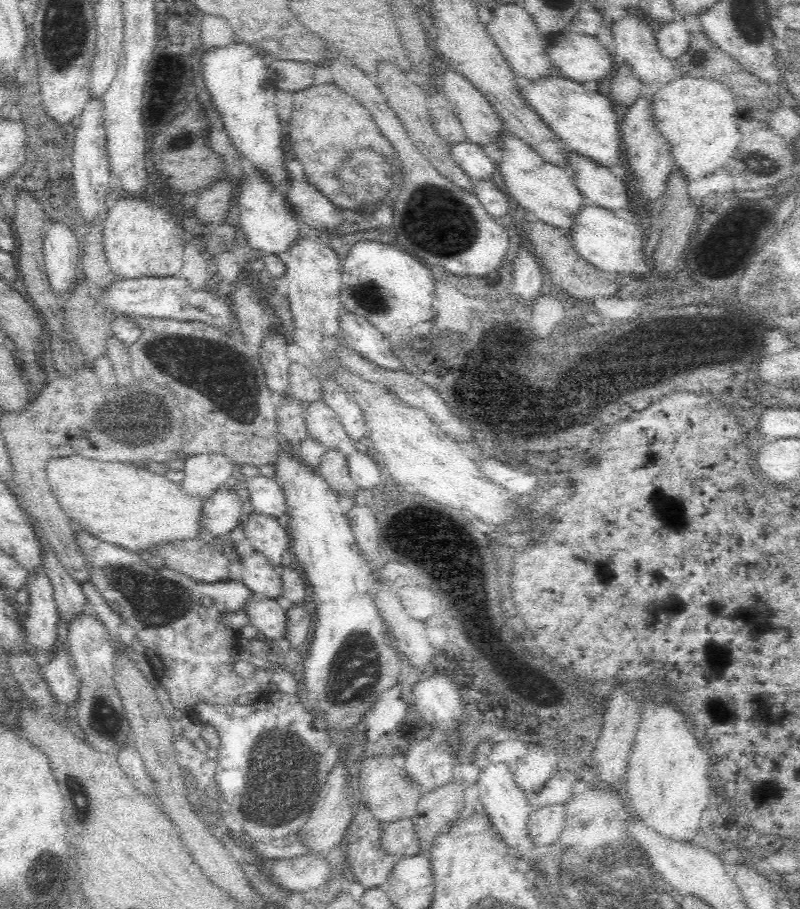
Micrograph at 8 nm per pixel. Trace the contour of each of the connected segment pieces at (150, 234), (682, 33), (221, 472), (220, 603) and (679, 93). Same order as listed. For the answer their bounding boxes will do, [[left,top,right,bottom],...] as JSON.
[[103,198,195,279],[655,18,691,62],[179,454,236,501],[72,527,271,713],[650,76,740,185]]

